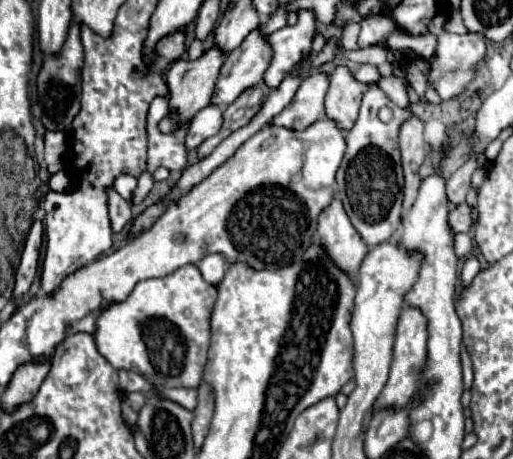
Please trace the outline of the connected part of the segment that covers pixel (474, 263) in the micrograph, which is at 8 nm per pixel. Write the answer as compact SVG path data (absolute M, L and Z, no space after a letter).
M475 257L467 259L461 271L461 284L463 287L468 287L479 271L480 263L478 259Z

